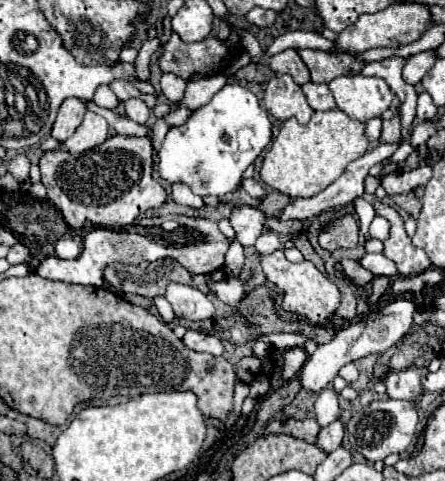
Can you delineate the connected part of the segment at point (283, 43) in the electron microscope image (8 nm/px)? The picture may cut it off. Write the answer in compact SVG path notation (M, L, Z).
M294 30L294 32L286 32L282 36L278 36L270 48L266 50L266 56L274 56L278 52L284 52L288 48L294 48L294 50L300 50L300 48L314 48L314 50L334 50L334 42L322 38L320 34L314 34L314 32L300 32L300 30Z

